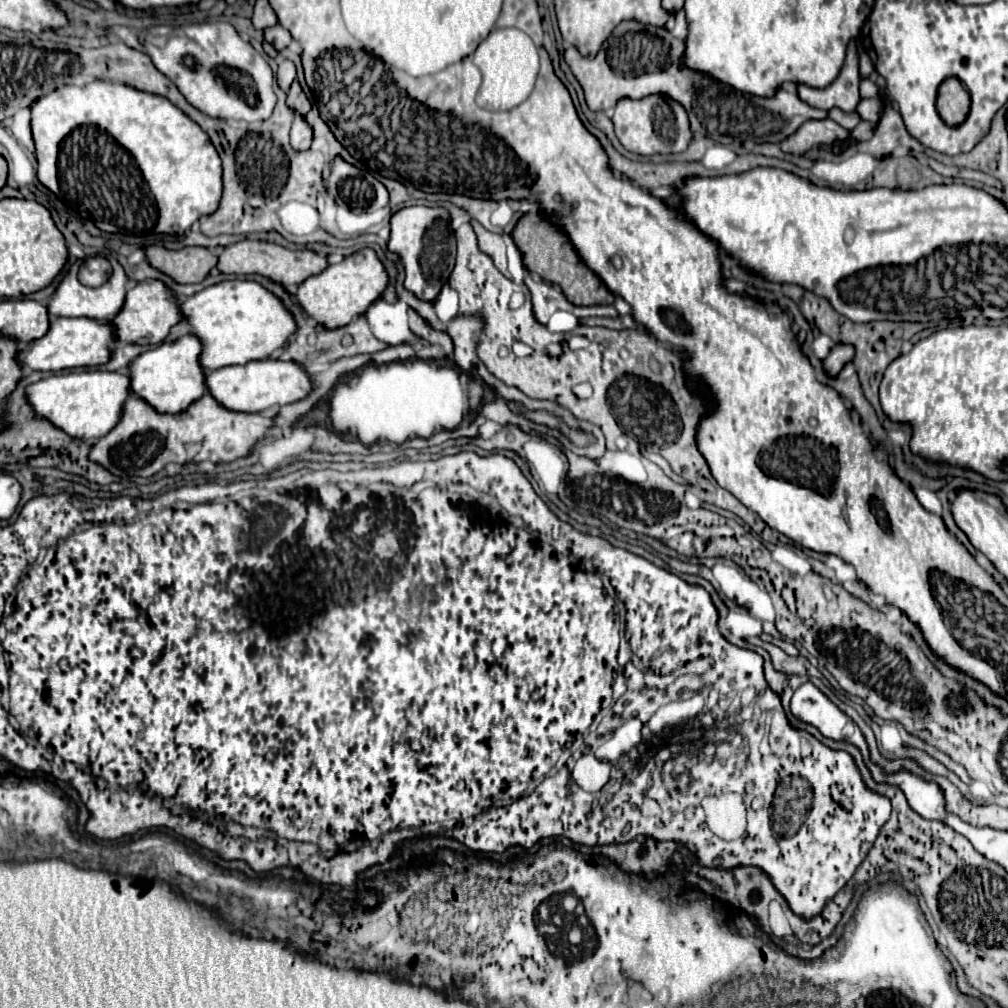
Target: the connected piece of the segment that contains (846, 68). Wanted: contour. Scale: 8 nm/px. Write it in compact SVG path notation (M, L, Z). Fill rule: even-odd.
M856 42L848 44L846 62L838 74L838 78L826 86L826 88L810 88L810 86L798 86L798 96L810 104L812 108L840 108L844 112L854 112L860 94L858 94L860 74L858 74L858 54L856 54Z

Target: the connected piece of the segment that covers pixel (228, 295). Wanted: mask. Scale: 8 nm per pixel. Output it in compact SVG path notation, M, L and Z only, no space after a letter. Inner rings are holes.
M224 280L188 296L180 302L180 316L202 344L198 362L204 370L264 360L296 332L296 322L284 310L282 302L258 282L250 280Z

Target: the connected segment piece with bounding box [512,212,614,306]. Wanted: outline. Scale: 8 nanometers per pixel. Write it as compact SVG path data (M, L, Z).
M530 212L522 216L512 232L512 240L522 254L522 262L528 272L538 274L550 284L558 284L564 296L574 306L592 306L592 304L612 304L614 294L598 280L598 276L582 262L578 252L572 248L566 234L562 234L554 224L550 224L540 212Z

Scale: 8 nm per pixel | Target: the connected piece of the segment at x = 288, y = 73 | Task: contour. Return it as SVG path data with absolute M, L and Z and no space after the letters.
M282 60L280 66L278 66L278 72L276 72L278 86L280 86L284 92L288 92L290 84L294 82L294 78L296 78L296 68L294 68L294 64L292 64L290 60Z

